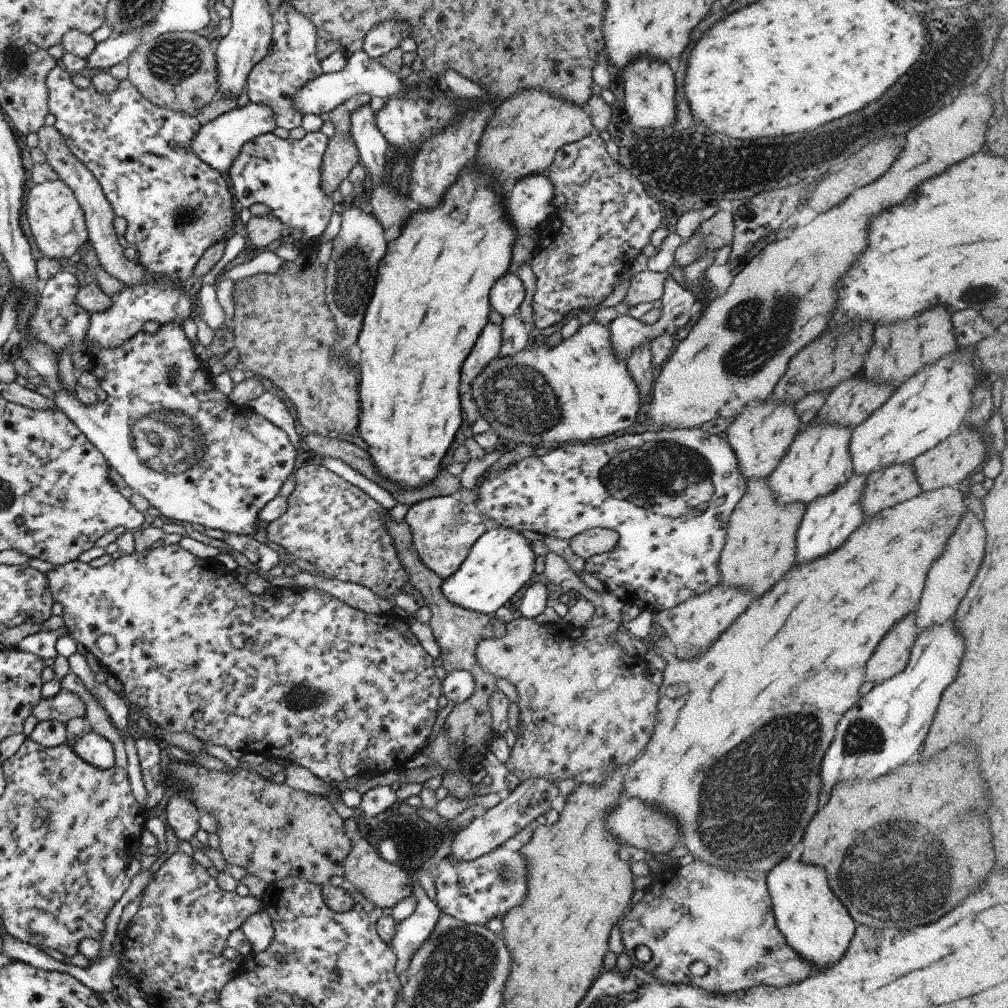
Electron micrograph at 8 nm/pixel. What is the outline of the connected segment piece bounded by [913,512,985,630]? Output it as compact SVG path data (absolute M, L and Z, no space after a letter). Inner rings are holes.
M965 512L961 516L955 532L945 542L941 556L931 564L931 568L927 572L918 607L913 613L914 624L917 625L918 630L925 630L933 624L941 626L947 618L951 618L951 614L955 612L959 600L965 596L965 590L969 588L969 584L977 572L977 566L983 558L983 546L985 546L985 532L983 532L981 522L971 512Z

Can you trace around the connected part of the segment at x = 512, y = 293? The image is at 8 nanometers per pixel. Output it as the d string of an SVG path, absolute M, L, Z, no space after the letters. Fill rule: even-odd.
M507 273L505 276L501 276L489 288L490 307L503 319L507 316L517 315L519 304L523 301L524 296L523 285L516 274Z

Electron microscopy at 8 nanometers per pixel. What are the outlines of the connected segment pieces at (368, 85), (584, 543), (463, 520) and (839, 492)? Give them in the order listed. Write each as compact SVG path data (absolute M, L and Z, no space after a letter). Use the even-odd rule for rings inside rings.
M355 50L353 54L347 57L347 66L341 72L332 72L329 74L321 74L309 82L305 82L291 98L293 110L297 110L299 114L319 115L321 112L329 112L335 106L342 105L347 98L351 98L354 94L367 94L367 96L375 96L386 101L389 96L397 96L405 92L405 84L401 82L401 78L396 72L387 72L383 66L379 66L375 59L367 57L367 54L361 50Z
M591 527L570 538L568 544L573 554L587 559L611 550L617 542L617 537L614 530Z
M451 495L431 497L409 506L403 520L409 527L411 546L423 566L426 566L441 580L455 572L475 540L486 531L488 525L471 506L456 500Z
M852 471L847 482L837 486L831 494L823 494L823 496L815 498L813 502L805 504L801 522L796 530L795 564L811 562L815 558L821 558L821 556L837 550L847 540L847 536L855 528L859 528L861 520L865 520L859 502L861 502L863 486L867 484L867 475L867 473L857 474Z

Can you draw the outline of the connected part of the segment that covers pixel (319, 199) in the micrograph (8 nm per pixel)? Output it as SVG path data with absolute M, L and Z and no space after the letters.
M321 131L305 133L300 139L281 139L265 133L248 140L226 172L233 196L242 208L255 203L265 205L285 229L299 230L302 241L319 236L327 226L333 206L332 198L319 186L320 164L327 141Z

